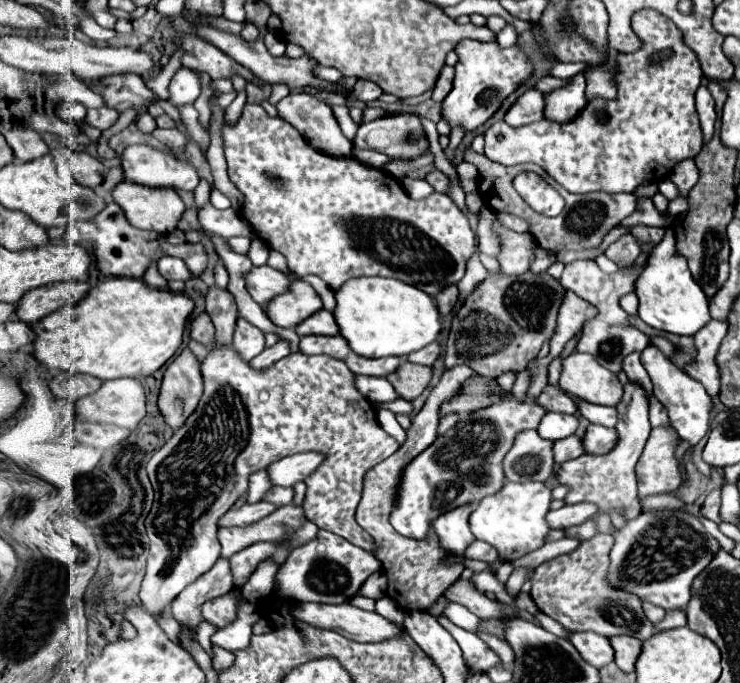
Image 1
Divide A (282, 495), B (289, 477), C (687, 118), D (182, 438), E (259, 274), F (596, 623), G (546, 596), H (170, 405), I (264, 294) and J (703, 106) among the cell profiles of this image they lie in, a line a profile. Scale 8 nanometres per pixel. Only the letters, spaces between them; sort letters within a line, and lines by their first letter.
A
B
C
D
E I
F G
H
J

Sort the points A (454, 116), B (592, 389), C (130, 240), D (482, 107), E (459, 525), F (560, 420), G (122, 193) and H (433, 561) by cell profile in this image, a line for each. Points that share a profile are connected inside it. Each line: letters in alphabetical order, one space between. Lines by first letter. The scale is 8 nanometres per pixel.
A D
B
C
E
F
G
H

